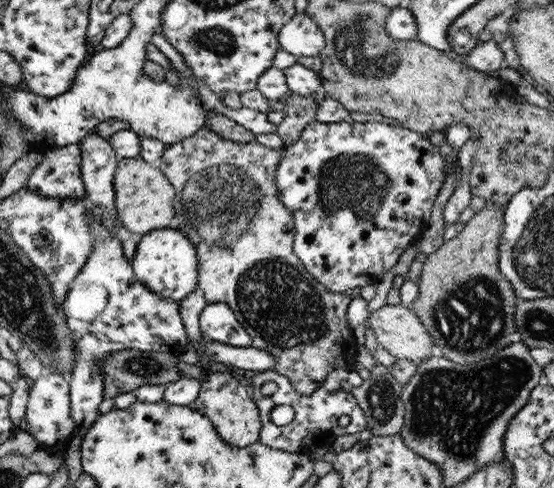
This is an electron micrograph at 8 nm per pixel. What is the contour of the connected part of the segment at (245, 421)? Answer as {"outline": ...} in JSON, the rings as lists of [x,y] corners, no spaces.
{"outline":[[[219,370],[206,373],[205,379],[201,382],[200,393],[192,407],[210,419],[214,429],[226,441],[228,447],[244,449],[258,442],[261,421],[256,402],[250,396],[249,385],[233,372]]]}

